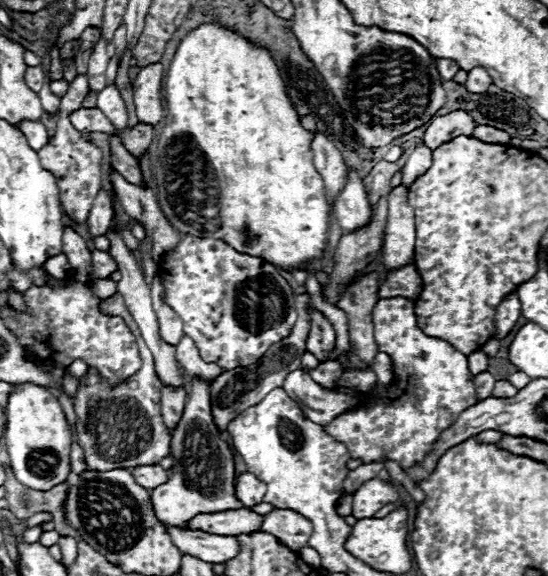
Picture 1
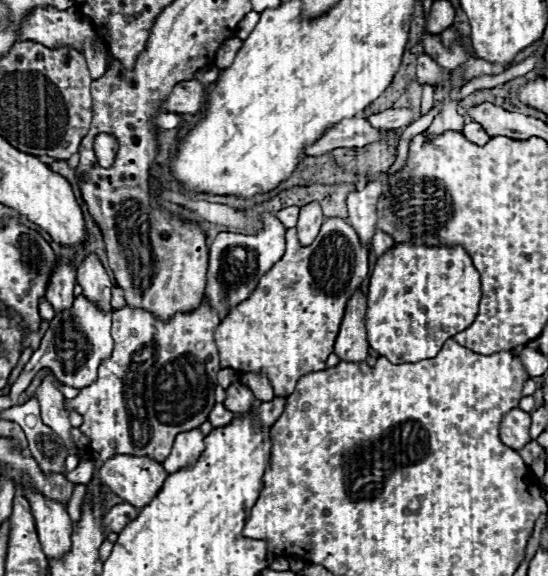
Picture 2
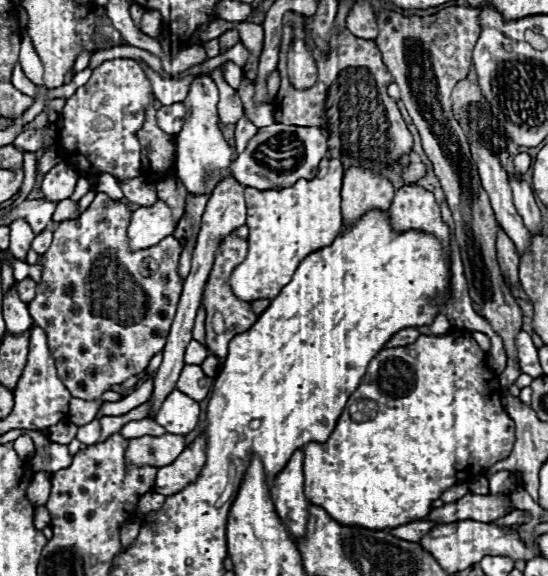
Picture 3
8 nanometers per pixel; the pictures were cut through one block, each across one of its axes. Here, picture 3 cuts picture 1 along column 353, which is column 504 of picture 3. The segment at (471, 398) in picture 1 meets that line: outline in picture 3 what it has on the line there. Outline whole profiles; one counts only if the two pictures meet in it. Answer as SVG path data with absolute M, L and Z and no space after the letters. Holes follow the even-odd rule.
M452 330L444 336L420 336L416 342L408 346L398 346L398 348L384 348L378 352L378 356L370 362L362 384L358 390L350 396L342 416L338 418L338 424L330 438L324 444L310 442L306 444L308 452L304 452L304 490L308 500L314 506L324 508L336 522L346 524L346 526L364 526L370 530L384 530L384 528L398 528L402 524L420 520L426 516L432 508L432 500L440 498L440 494L464 480L470 480L478 474L482 474L490 464L496 464L498 460L504 460L514 446L514 422L506 414L500 396L492 396L494 392L500 390L500 384L494 376L494 372L486 366L486 354L484 350L476 344L476 340L470 334L463 334L462 330Z

